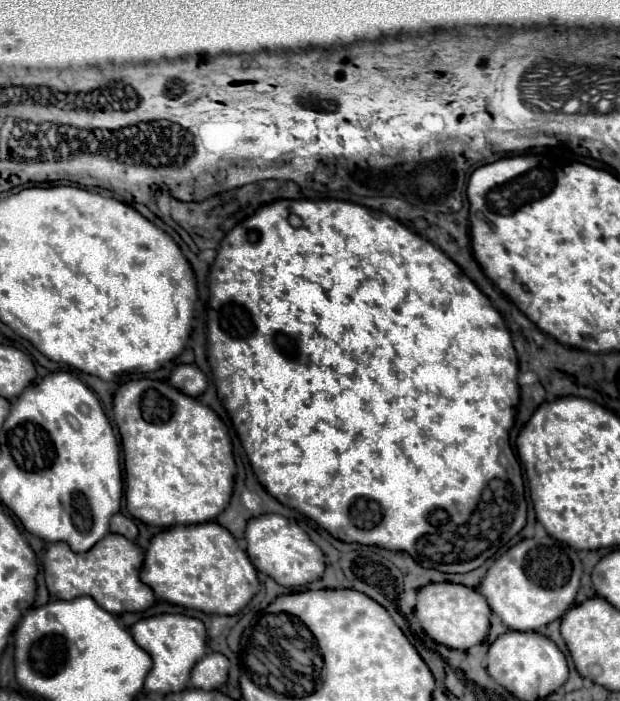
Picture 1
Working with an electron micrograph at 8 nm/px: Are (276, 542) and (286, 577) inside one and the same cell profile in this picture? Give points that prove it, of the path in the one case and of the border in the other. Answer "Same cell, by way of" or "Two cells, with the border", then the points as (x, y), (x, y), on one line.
Same cell, by way of (279, 571), (282, 579)

